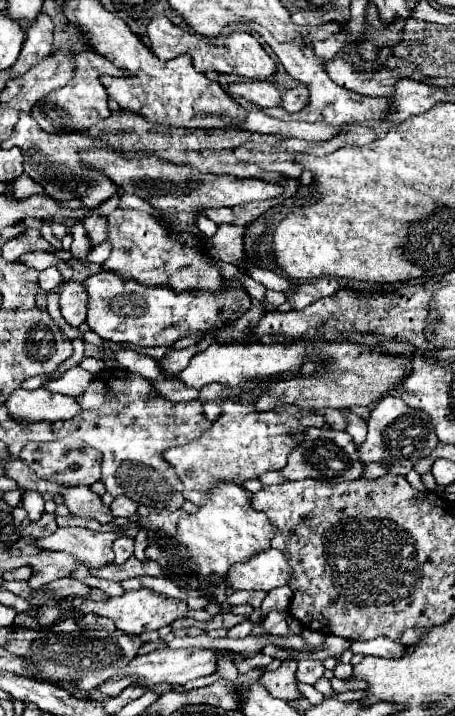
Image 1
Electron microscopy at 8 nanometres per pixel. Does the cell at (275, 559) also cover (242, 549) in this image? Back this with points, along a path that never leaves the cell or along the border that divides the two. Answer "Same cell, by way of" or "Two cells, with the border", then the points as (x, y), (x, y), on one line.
Two cells, with the border (225, 579), (233, 564), (247, 561), (251, 556), (270, 547)

